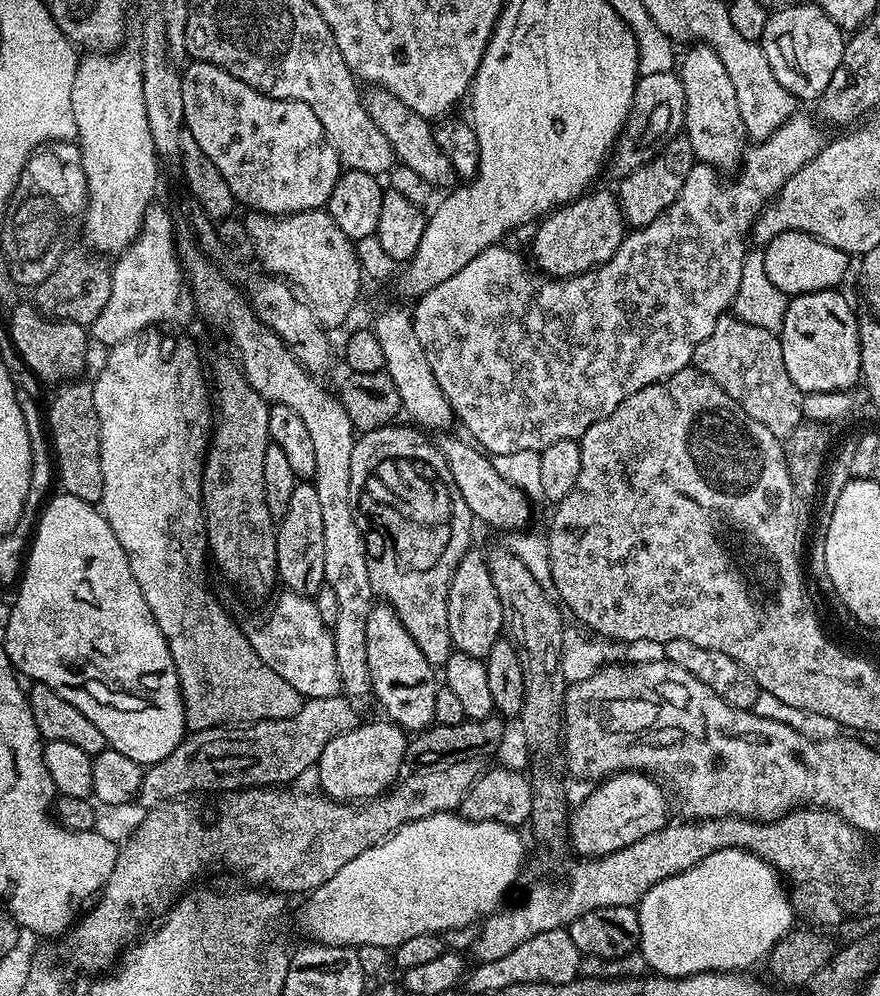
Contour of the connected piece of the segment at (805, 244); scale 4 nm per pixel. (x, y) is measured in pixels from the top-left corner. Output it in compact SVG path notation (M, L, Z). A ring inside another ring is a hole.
M783 232L769 244L763 245L764 265L770 282L789 296L807 292L827 292L840 286L848 272L849 253L838 250L805 232Z

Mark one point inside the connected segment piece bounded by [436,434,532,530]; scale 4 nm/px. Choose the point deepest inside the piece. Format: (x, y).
(492, 500)

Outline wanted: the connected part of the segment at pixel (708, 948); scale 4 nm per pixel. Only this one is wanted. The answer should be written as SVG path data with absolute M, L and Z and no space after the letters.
M741 848L718 850L690 870L658 882L641 898L638 911L639 951L658 976L748 970L794 928L794 907L780 873Z

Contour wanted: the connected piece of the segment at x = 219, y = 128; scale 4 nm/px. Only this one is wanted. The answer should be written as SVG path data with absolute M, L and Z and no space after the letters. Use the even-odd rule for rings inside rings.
M204 60L188 62L180 72L180 81L182 103L186 105L185 129L194 142L202 146L202 154L218 166L234 198L245 209L265 212L268 216L288 216L291 212L315 212L327 205L342 171L340 155L328 141L322 122L318 122L318 114L314 114L306 102L270 98Z

